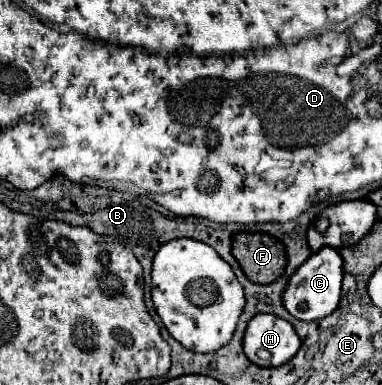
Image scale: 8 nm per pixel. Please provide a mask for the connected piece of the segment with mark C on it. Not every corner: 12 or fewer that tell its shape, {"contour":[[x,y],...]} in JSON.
{"contour":[[324,246],[290,278],[282,304],[320,320],[340,302],[342,258]]}

